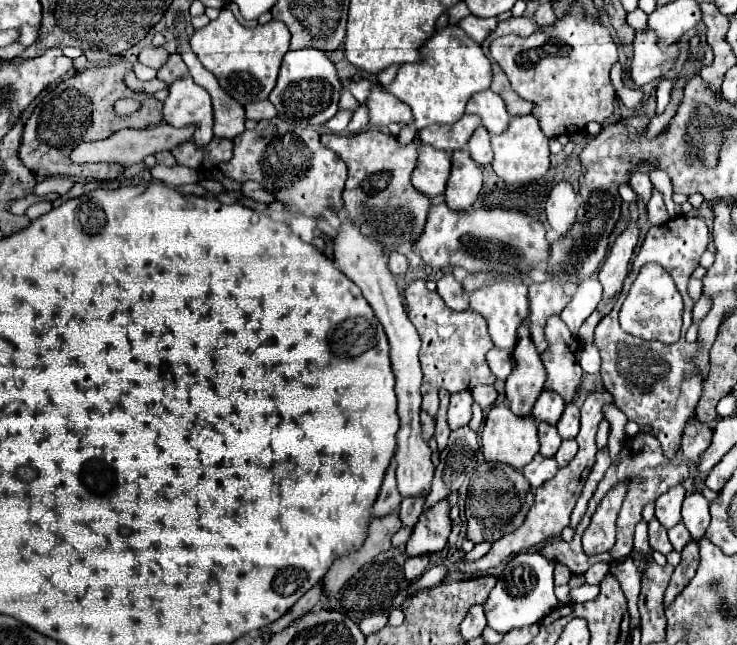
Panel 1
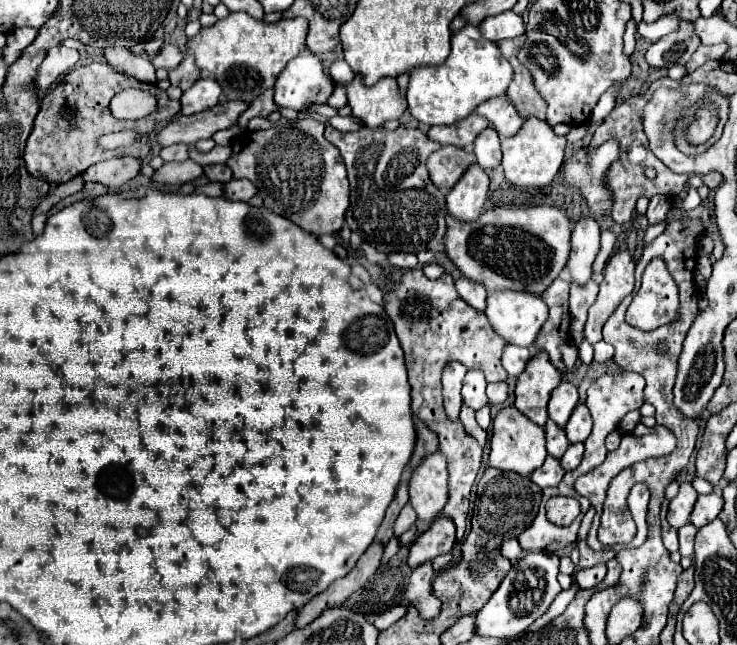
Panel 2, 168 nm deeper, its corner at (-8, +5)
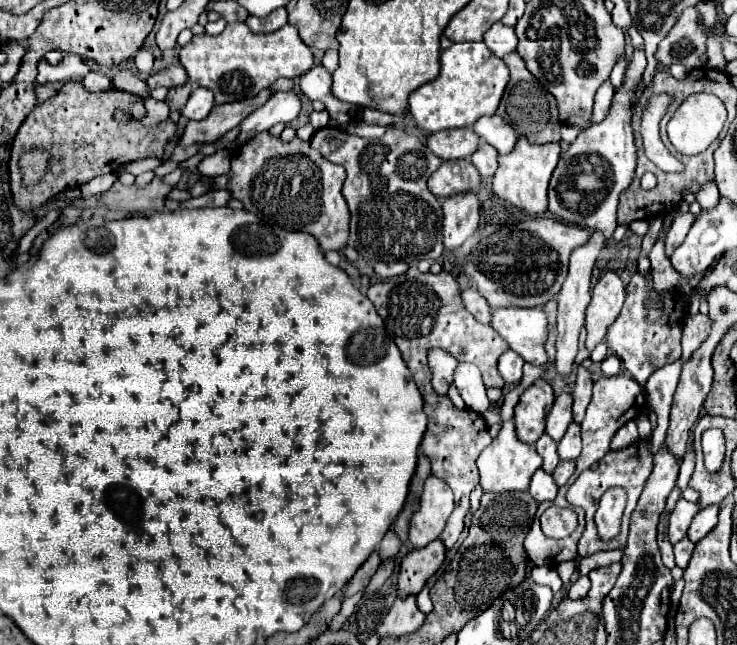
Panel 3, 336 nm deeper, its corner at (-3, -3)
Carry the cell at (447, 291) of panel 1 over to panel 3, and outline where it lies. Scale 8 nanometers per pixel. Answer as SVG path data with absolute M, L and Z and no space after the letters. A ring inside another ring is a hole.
M466 289L466 291L462 291L462 301L464 301L464 307L466 307L480 323L490 323L490 319L492 319L490 305L488 305L488 301L486 301L476 289Z

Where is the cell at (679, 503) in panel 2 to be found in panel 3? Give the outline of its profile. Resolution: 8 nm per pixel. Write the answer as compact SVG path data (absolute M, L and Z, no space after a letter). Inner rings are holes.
M680 499L676 503L674 511L670 513L670 521L668 521L668 537L672 543L678 543L680 539L686 537L686 531L688 531L696 513L698 513L696 503L688 503L686 499Z

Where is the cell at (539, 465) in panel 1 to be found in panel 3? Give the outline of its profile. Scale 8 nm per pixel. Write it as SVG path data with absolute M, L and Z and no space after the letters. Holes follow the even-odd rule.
M538 469L532 477L532 483L530 483L530 495L536 499L536 503L542 503L542 501L554 501L556 497L556 491L558 491L558 485L554 483L552 475L544 473L542 469Z

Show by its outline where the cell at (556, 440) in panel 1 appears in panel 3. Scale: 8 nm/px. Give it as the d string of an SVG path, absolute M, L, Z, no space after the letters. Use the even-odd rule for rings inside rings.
M544 433L538 441L536 441L536 451L538 451L538 455L544 459L544 463L542 463L542 469L546 471L546 473L552 473L554 469L556 469L556 465L558 465L558 453L556 453L556 443Z

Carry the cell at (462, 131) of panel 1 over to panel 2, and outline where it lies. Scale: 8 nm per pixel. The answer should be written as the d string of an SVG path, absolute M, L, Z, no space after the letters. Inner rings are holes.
M471 113L467 119L457 121L455 125L443 125L443 127L431 127L429 139L439 141L441 145L455 145L465 147L475 141L475 137L489 125L489 121L477 113Z

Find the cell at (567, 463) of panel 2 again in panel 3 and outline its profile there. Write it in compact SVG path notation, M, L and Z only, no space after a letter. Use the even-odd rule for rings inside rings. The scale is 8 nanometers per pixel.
M560 461L558 467L556 467L556 471L552 473L552 477L554 477L556 485L562 487L562 485L568 483L568 479L570 479L572 473L574 473L574 461Z

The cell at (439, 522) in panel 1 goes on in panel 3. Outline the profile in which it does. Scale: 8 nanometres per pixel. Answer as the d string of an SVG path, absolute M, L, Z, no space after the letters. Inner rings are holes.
M440 539L428 543L428 547L424 549L412 549L400 563L398 597L406 599L408 595L418 595L442 563L444 543Z

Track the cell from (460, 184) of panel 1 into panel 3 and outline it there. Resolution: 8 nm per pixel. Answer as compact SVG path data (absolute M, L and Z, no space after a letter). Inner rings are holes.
M460 193L456 197L448 197L442 205L444 211L444 247L448 251L458 249L474 231L480 221L480 207L476 193Z

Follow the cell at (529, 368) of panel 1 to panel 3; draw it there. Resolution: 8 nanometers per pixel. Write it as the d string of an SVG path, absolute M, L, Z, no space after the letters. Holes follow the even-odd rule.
M536 379L514 407L516 435L522 443L534 445L544 433L546 415L554 405L554 391L544 379Z

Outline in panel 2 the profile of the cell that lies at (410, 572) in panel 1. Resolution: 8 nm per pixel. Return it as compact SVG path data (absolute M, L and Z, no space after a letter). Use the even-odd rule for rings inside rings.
M423 563L421 567L415 567L407 585L407 593L403 597L403 605L413 603L423 619L433 619L439 615L441 601L433 597L431 591L431 579L433 579L433 563Z

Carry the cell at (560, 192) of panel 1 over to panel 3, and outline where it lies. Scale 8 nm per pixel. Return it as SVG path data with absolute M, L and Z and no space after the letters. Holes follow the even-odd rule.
M594 233L590 243L586 243L584 247L578 247L572 257L570 257L570 271L568 271L568 277L562 285L562 291L558 293L556 301L558 301L558 321L556 321L556 359L554 359L554 369L558 375L566 377L572 373L572 365L574 365L574 359L576 359L576 353L578 353L578 335L584 327L584 313L586 313L586 307L590 303L590 287L592 287L592 267L596 263L596 257L598 253L606 247L608 239L600 233Z

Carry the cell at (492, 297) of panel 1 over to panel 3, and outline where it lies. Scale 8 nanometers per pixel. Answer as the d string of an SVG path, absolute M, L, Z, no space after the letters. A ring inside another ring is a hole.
M542 307L494 309L492 327L506 339L512 351L524 357L526 363L540 367L548 365L548 353L544 349L548 339L548 319Z

